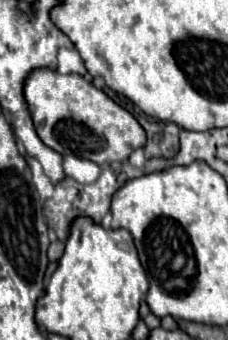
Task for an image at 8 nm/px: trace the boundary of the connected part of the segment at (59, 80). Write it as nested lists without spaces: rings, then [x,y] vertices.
[[[36,68],[28,74],[24,82],[24,96],[40,140],[60,154],[80,156],[96,164],[110,164],[110,162],[126,160],[132,150],[142,148],[146,142],[146,132],[138,124],[138,120],[128,110],[124,110],[114,100],[110,100],[102,90],[94,88],[94,84],[80,74],[60,74],[50,68]]]

